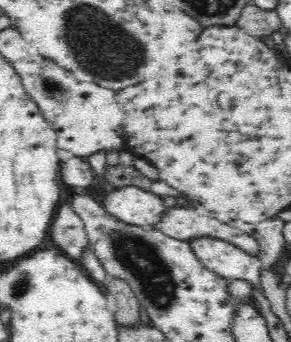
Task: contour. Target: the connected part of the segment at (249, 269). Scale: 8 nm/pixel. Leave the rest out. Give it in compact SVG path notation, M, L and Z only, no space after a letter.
M198 237L188 241L195 257L208 270L227 280L238 278L246 280L254 288L259 286L261 264L257 256L252 256L229 242L212 237Z

